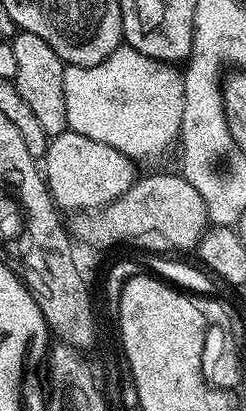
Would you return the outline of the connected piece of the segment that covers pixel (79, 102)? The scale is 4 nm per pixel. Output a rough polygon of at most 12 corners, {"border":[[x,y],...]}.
{"border":[[121,45],[64,66],[70,130],[151,159],[179,138],[183,76]]}

